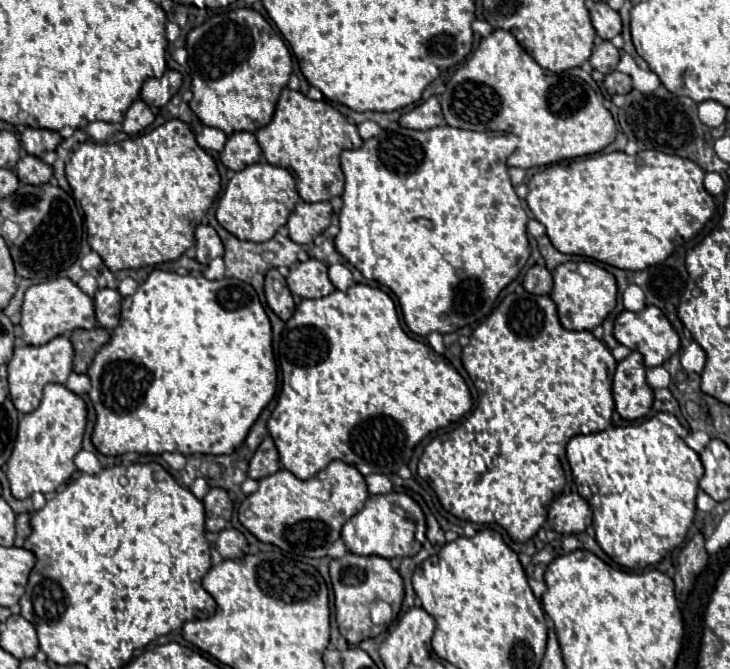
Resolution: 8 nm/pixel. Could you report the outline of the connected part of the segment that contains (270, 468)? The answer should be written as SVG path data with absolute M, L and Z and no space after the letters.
M266 436L250 460L248 476L254 480L260 480L264 476L274 474L276 470L280 470L280 456L274 446L274 440L270 436Z

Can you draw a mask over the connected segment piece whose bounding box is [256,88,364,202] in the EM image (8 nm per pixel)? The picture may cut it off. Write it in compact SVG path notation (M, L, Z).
M284 88L274 112L274 118L268 126L256 132L258 144L264 152L264 158L274 164L290 170L296 178L298 194L306 202L332 200L344 192L344 174L340 168L340 152L348 148L360 148L362 138L356 124L348 122L330 102L310 100L298 90Z

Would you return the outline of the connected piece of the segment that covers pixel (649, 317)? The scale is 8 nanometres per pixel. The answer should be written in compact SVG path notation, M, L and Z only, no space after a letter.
M646 306L640 312L622 312L616 322L614 322L614 338L628 346L630 350L636 350L644 356L644 364L646 368L650 366L662 366L670 356L674 356L680 348L680 338L676 334L676 330L672 328L670 320L666 318L666 314L656 308L656 306Z

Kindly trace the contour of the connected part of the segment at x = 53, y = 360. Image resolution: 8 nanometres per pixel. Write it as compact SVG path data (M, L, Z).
M56 336L48 344L42 344L42 346L20 346L20 348L16 348L12 360L8 362L10 398L16 406L16 410L22 414L28 414L34 408L38 408L40 398L42 398L42 390L48 382L64 384L72 372L72 358L74 358L74 348L72 348L70 338L66 338L66 336Z

